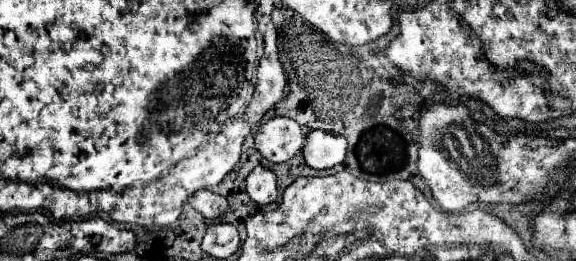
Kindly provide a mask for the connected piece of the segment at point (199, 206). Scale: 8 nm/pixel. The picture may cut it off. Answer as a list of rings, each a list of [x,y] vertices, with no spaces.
[[[209,189],[193,193],[187,201],[193,209],[197,209],[207,219],[219,219],[227,211],[227,199]]]

